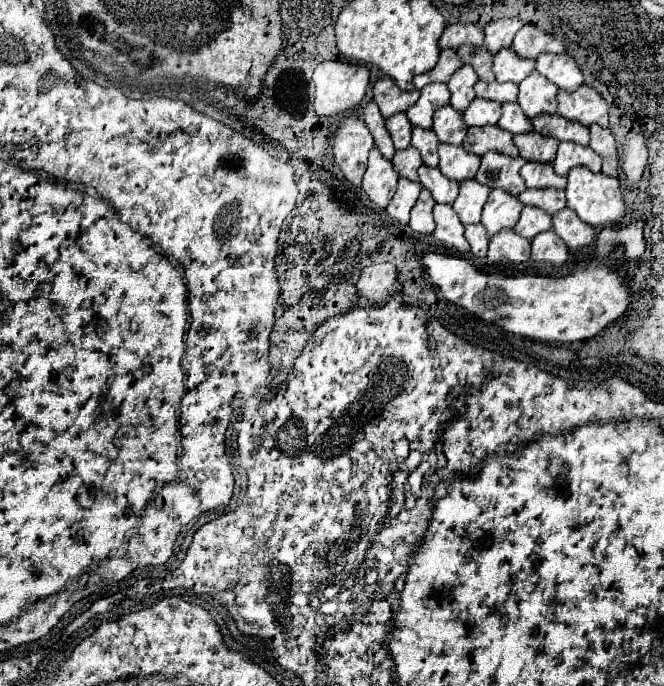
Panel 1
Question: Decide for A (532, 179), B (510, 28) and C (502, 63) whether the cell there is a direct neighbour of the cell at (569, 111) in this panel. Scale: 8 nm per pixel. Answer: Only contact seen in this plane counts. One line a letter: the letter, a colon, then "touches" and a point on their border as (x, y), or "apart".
A: apart
B: apart
C: apart

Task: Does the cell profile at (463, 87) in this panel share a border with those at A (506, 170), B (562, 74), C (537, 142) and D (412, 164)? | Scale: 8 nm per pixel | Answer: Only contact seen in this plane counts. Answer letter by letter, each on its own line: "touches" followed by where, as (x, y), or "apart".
A: apart
B: apart
C: apart
D: apart

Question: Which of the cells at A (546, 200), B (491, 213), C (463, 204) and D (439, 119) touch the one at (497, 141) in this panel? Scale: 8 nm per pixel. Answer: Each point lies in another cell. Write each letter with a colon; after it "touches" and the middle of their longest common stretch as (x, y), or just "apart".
A: apart
B: apart
C: apart
D: touches (464, 136)

